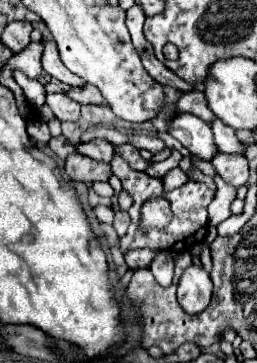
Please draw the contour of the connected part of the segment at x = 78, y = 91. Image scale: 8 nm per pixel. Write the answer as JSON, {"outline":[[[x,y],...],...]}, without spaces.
{"outline":[[[88,84],[84,88],[70,88],[68,98],[76,100],[78,104],[98,104],[98,106],[108,106],[108,102],[102,98],[102,94],[98,92],[96,86]]]}

